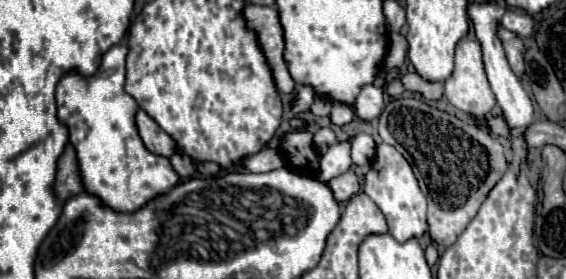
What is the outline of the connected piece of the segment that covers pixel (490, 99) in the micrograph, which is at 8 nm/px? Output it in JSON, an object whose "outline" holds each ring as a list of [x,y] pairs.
{"outline":[[[460,39],[458,47],[456,47],[456,59],[454,59],[454,71],[450,75],[450,79],[446,79],[444,83],[444,97],[460,111],[470,113],[470,115],[478,115],[484,117],[488,113],[492,113],[492,107],[496,105],[494,93],[490,91],[488,79],[486,79],[486,71],[484,71],[484,63],[482,63],[482,49],[480,43],[474,39]]]}

